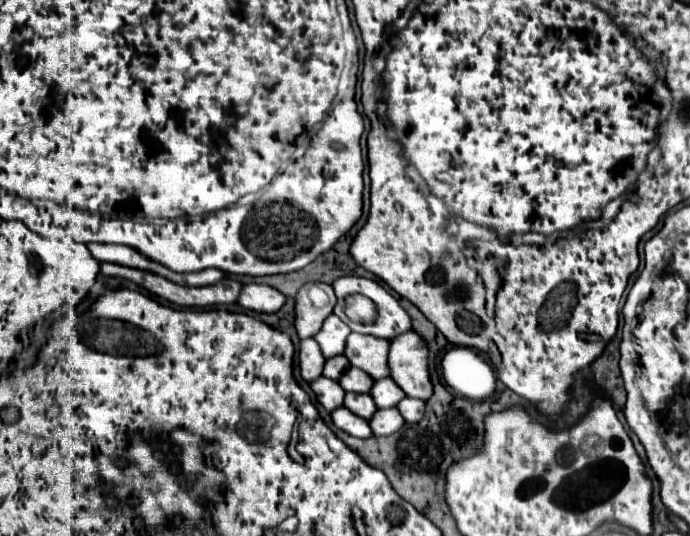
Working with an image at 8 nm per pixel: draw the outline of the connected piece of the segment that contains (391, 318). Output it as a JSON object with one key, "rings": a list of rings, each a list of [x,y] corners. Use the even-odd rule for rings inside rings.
{"rings":[[[345,276],[345,278],[339,278],[337,282],[333,282],[331,286],[337,294],[337,306],[333,308],[333,314],[337,318],[341,318],[353,332],[371,334],[371,336],[391,340],[393,336],[411,330],[411,318],[379,282],[369,280],[369,278],[359,278],[359,276]],[[351,294],[363,294],[375,302],[377,318],[371,326],[351,322],[343,314],[343,300],[345,300],[345,296],[351,296]],[[385,332],[389,332],[389,334],[385,334]]]}

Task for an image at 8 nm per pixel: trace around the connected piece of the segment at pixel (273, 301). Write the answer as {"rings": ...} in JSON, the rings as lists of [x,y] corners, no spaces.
{"rings":[[[247,284],[241,288],[237,304],[245,310],[273,314],[285,304],[285,296],[265,284]]]}

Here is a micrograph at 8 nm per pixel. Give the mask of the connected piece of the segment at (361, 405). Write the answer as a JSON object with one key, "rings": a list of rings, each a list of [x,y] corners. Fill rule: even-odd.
{"rings":[[[347,392],[345,394],[345,400],[343,400],[343,406],[349,408],[353,414],[361,416],[361,414],[373,414],[377,410],[373,398],[369,394],[355,394],[355,392]]]}

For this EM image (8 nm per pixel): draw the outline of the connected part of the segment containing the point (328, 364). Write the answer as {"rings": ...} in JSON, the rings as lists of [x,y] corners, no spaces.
{"rings":[[[333,356],[329,360],[325,360],[325,368],[323,368],[323,376],[327,378],[333,378],[333,380],[339,380],[339,376],[349,368],[349,362],[347,358],[343,356]]]}

